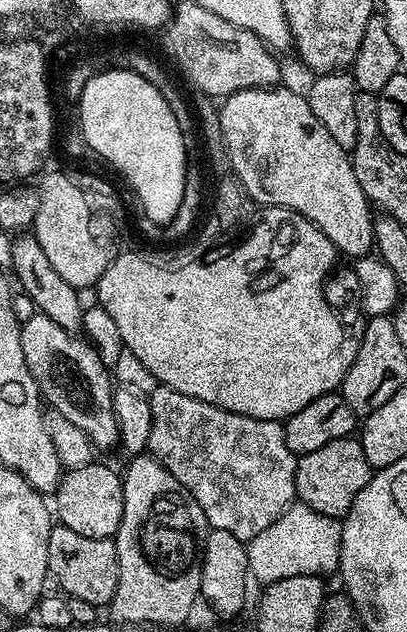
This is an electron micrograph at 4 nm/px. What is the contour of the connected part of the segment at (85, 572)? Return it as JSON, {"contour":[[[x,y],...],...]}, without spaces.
{"contour":[[[53,526],[48,546],[48,574],[61,587],[65,596],[82,601],[90,601],[98,609],[111,604],[114,593],[118,589],[118,553],[116,540],[99,539],[98,537],[82,537],[82,533],[74,533],[74,529]]]}

